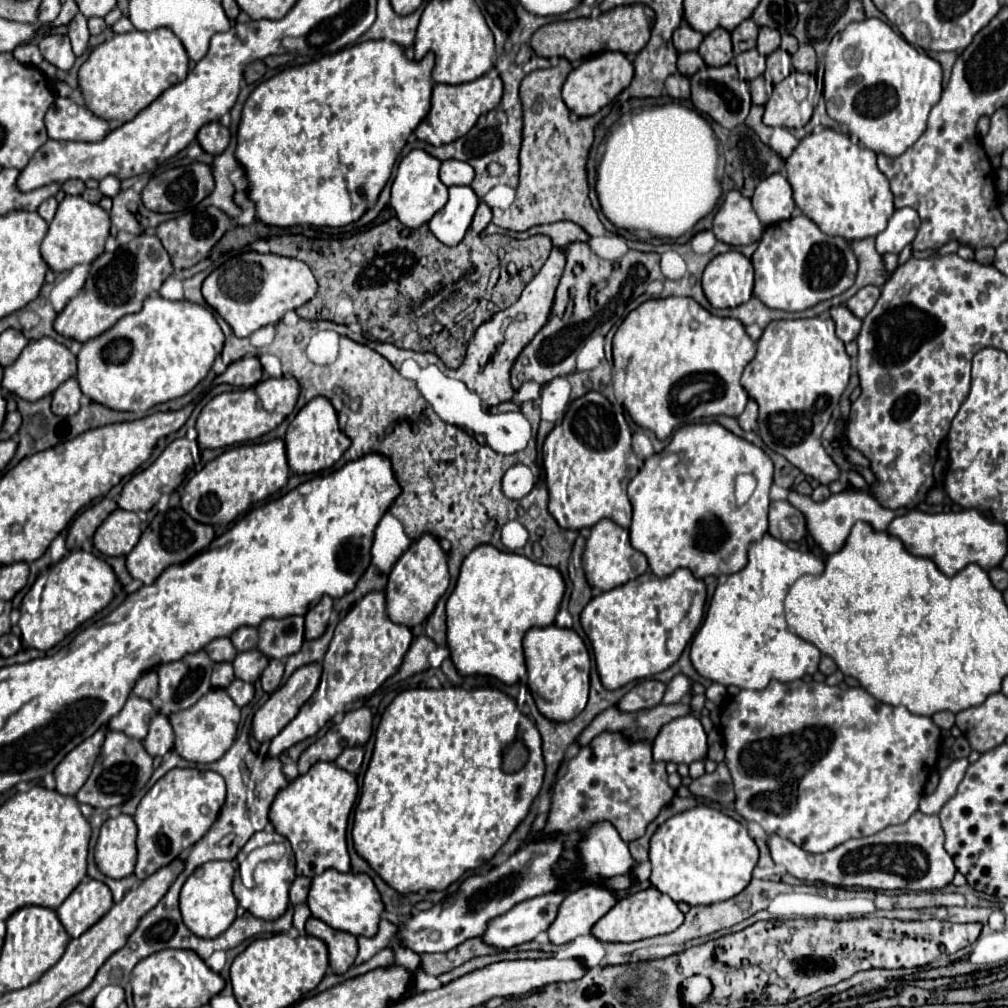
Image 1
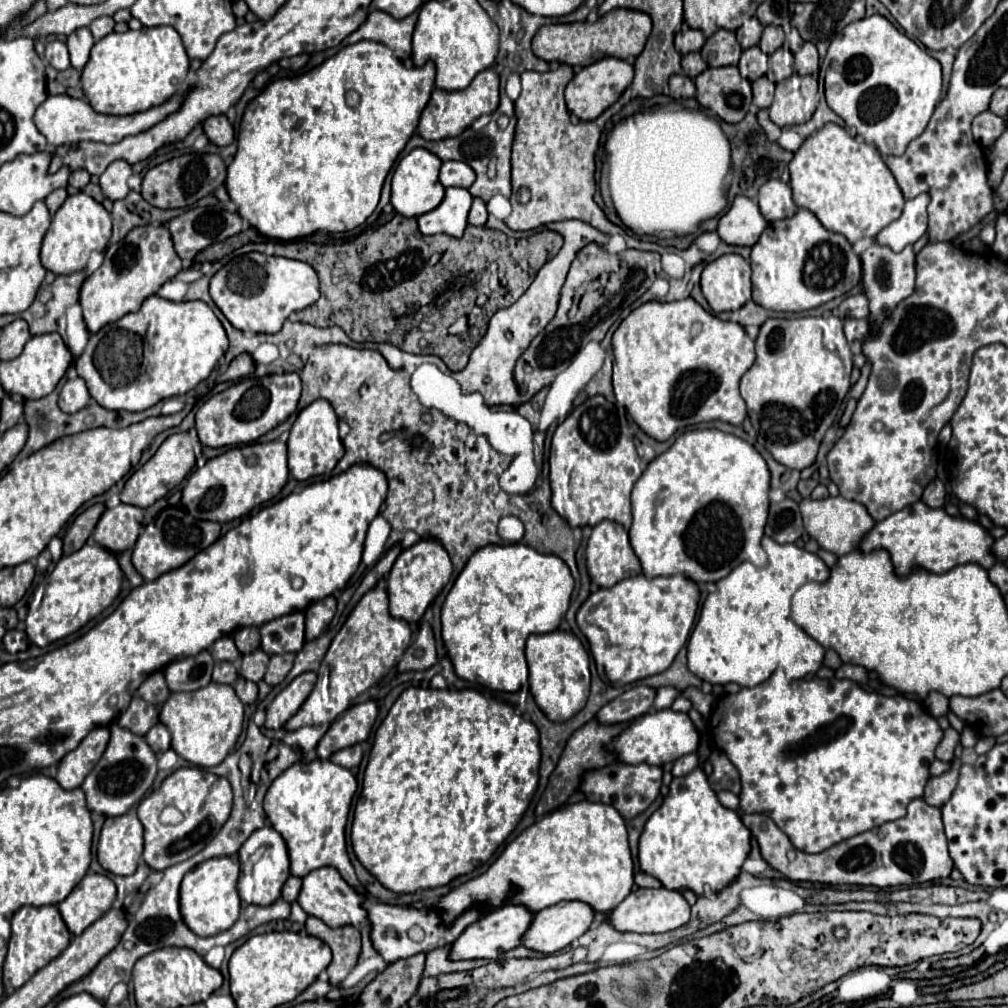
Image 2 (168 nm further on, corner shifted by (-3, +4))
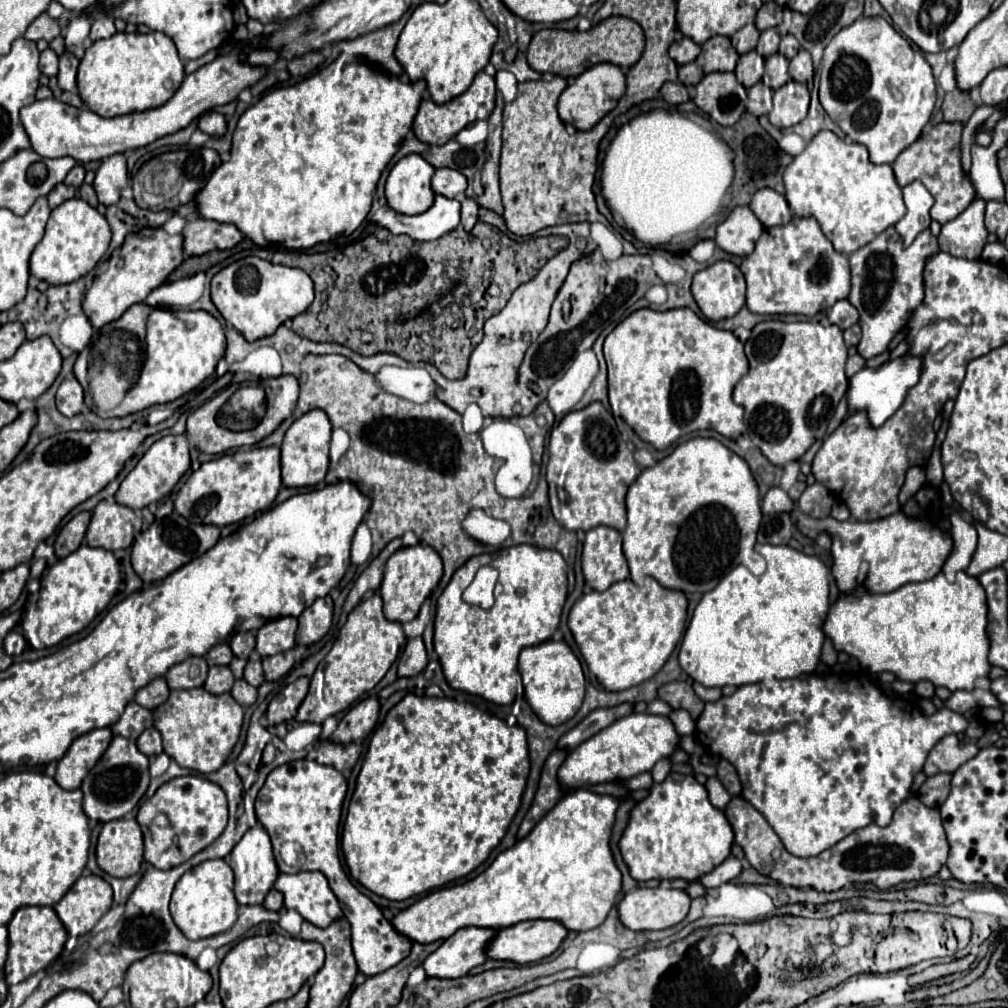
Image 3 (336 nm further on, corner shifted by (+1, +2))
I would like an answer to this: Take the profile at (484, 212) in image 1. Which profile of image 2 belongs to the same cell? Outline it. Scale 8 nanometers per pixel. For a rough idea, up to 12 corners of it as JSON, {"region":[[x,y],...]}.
{"region":[[474,199],[468,223],[484,225],[488,219],[484,201]]}

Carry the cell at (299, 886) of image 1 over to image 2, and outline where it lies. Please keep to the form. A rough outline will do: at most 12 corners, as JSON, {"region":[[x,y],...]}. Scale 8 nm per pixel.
{"region":[[288,877],[282,887],[282,899],[296,901],[302,879]]}

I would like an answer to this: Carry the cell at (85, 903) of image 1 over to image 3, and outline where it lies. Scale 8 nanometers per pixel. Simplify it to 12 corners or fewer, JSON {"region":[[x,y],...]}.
{"region":[[82,875],[54,905],[68,935],[90,933],[112,887]]}

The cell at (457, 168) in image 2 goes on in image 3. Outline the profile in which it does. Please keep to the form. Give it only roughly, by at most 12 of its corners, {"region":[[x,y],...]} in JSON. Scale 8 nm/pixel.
{"region":[[436,169],[432,189],[458,199],[468,181],[458,169]]}

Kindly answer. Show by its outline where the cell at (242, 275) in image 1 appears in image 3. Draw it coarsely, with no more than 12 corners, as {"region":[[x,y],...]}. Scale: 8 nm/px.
{"region":[[260,257],[212,277],[212,303],[246,341],[314,301],[302,269]]}

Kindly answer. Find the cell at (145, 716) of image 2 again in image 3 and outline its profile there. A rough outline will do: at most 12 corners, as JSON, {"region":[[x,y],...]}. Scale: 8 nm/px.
{"region":[[130,701],[112,733],[126,739],[152,727],[152,711]]}

